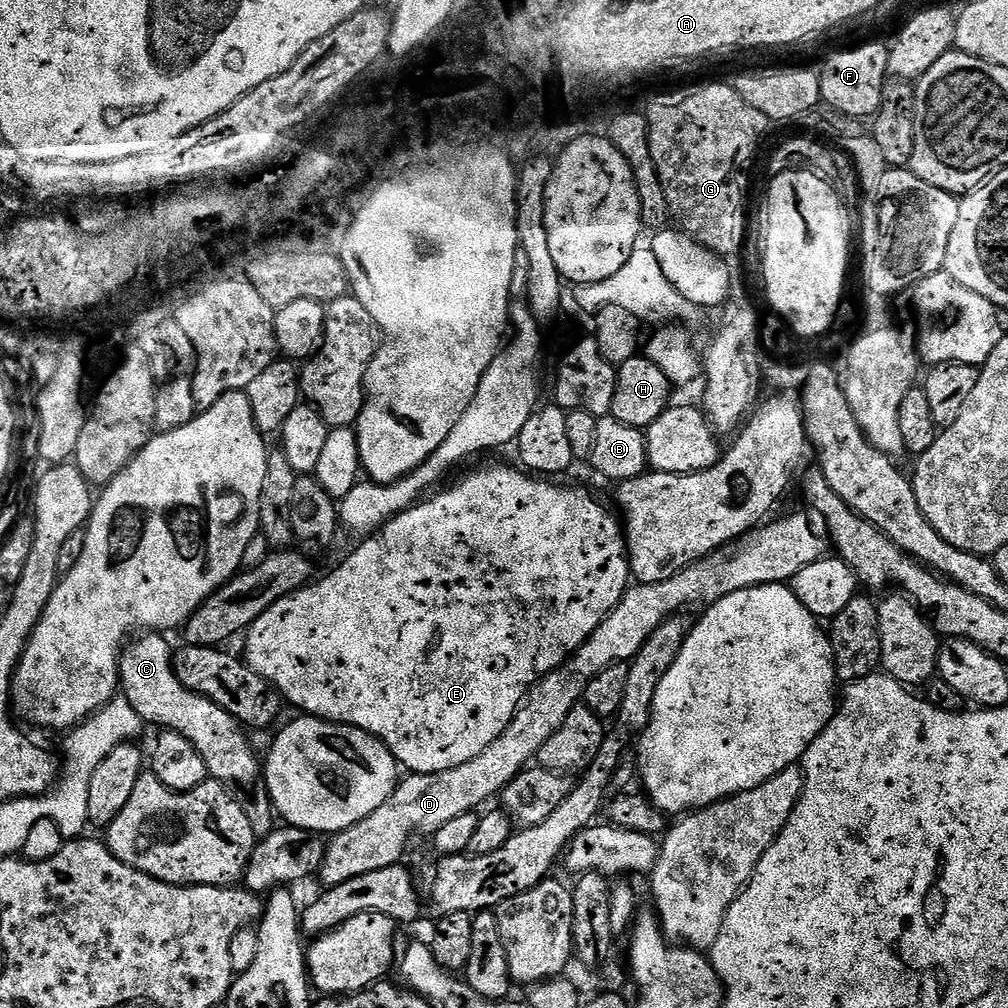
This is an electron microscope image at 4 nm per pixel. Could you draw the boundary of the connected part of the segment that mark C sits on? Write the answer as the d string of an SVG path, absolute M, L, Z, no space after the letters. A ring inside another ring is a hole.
M144 634L141 636L144 637L137 644L129 643L120 654L119 691L126 698L126 702L130 702L130 706L134 706L134 710L138 710L145 725L157 724L157 729L176 732L186 742L190 742L190 746L194 746L194 750L198 750L202 762L206 762L209 777L223 784L225 790L230 794L230 798L234 798L234 802L238 802L238 806L242 806L242 814L246 814L246 818L250 821L250 830L254 830L257 838L268 836L274 827L274 809L272 799L266 790L262 760L259 755L256 757L256 752L252 749L251 742L248 741L249 733L231 714L222 710L222 706L218 706L218 702L210 702L210 698L206 698L202 694L194 694L194 690L182 686L182 682L176 676L174 648L164 641L163 635Z

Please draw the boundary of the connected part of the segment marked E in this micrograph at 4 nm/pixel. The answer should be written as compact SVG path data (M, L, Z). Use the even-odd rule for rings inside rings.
M488 464L485 468L474 469L469 476L462 477L453 488L448 488L445 492L437 491L435 495L428 498L433 498L433 500L425 499L423 502L413 504L411 508L407 508L402 514L398 514L393 520L389 520L380 531L361 539L357 543L360 545L357 546L356 552L350 553L329 576L322 577L320 581L317 579L315 582L299 588L298 591L291 592L289 596L284 596L278 602L274 602L274 606L265 610L255 620L252 627L247 629L248 656L246 655L246 663L248 667L254 669L262 679L268 681L287 703L289 700L294 707L300 708L296 710L301 713L316 716L319 720L329 720L332 724L351 724L353 728L360 728L363 732L369 732L372 736L377 736L394 754L397 765L403 766L405 769L408 767L407 771L409 773L434 774L442 770L454 770L454 766L462 766L462 762L470 762L474 758L478 758L478 754L482 754L482 750L486 750L486 746L490 746L490 742L498 739L506 730L506 726L510 726L514 714L524 703L524 697L527 696L528 691L542 677L550 674L572 657L572 654L578 650L578 646L582 646L582 642L586 642L586 638L590 638L590 634L594 634L594 630L598 630L598 626L602 626L602 622L611 614L614 606L618 606L618 602L630 587L628 545L617 513L611 507L608 509L598 497L591 496L584 488L559 488L556 484L547 484L549 482L547 479L537 478L519 467L516 468L507 468L504 464Z

